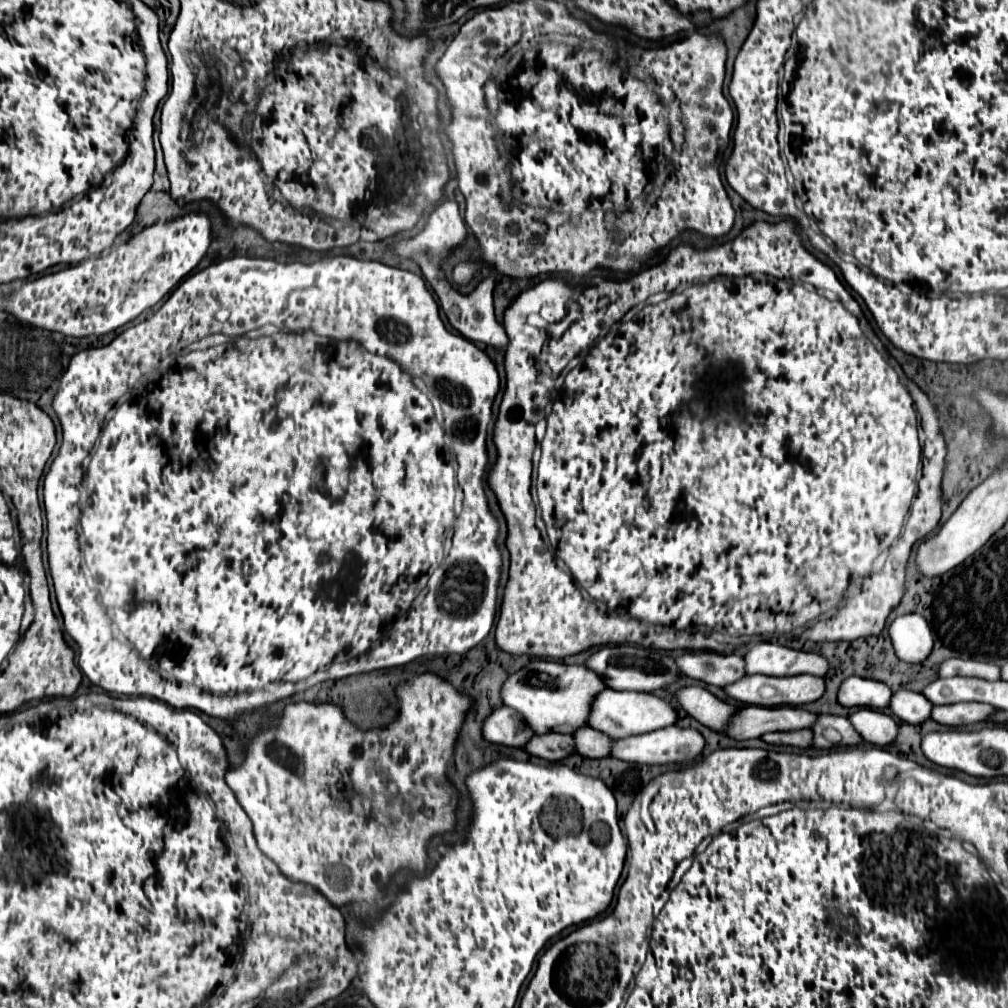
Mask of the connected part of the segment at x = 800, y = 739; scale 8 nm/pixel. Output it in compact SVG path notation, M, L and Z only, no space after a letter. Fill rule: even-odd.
M810 729L798 731L782 731L782 733L766 733L760 737L764 743L770 745L792 745L792 747L810 747Z

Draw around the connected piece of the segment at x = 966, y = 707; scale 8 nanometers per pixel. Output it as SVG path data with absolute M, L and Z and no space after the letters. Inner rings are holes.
M952 703L952 705L934 705L932 709L932 719L948 725L948 727L958 727L958 725L972 725L978 721L984 721L994 707L986 703Z

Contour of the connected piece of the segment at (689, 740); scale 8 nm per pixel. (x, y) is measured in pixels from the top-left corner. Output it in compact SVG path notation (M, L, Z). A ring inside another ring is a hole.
M676 725L656 729L642 735L632 735L626 739L612 739L610 757L628 761L628 763L640 763L640 765L666 765L666 763L684 763L694 759L704 747L704 737L694 729L680 729Z

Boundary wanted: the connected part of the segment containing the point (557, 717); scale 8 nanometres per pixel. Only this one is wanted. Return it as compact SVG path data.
M540 659L530 661L526 667L512 673L504 681L500 697L506 707L512 707L524 717L534 733L572 733L586 723L590 701L602 687L606 687L604 681L584 665L564 665Z

